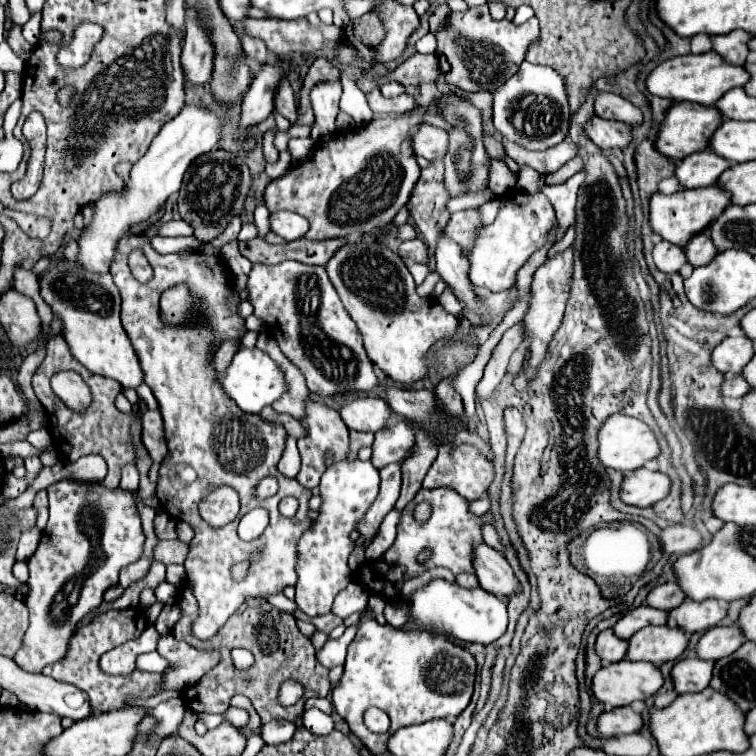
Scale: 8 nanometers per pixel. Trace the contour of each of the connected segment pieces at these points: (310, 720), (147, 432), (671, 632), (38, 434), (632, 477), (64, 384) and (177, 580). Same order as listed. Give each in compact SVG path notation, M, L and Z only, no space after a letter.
M312 708L304 712L304 726L314 734L328 734L334 728L334 722L328 714Z
M144 412L142 414L142 444L146 446L150 458L154 462L162 462L168 454L166 438L164 438L164 422L160 412Z
M646 626L640 632L636 632L630 640L628 640L628 660L646 660L652 662L656 666L662 666L668 660L676 660L688 646L688 634L682 632L680 628L670 628L670 626Z
M40 428L40 430L34 430L34 432L30 432L26 440L30 442L34 448L38 448L38 450L42 450L42 448L48 448L48 446L52 444L52 436L50 436L50 432L48 432L46 428Z
M640 468L624 478L620 488L620 498L626 504L646 508L666 498L670 494L670 486L672 480L666 474Z
M58 372L52 378L52 390L74 412L84 412L92 404L90 386L76 372Z
M168 564L166 566L166 580L174 586L180 586L184 582L184 568L180 564Z

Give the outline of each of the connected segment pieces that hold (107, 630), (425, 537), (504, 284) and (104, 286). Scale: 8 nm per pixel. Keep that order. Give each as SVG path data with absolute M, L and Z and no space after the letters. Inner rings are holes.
M126 608L126 610L108 610L104 614L96 614L86 626L80 626L74 636L70 638L68 642L68 652L62 660L54 662L54 664L48 664L42 674L46 676L52 676L54 680L58 682L66 682L74 684L84 690L90 698L90 710L92 714L100 712L110 712L110 710L118 710L118 708L124 708L126 706L126 700L128 698L150 698L150 696L156 696L162 688L162 682L164 678L160 674L150 674L150 672L142 672L142 670L134 670L126 676L110 676L106 672L100 670L98 666L98 660L104 652L116 648L116 646L122 646L124 642L128 640L134 640L138 638L144 628L146 628L148 620L146 620L146 612L144 610L136 610L136 608Z
M436 488L436 490L420 490L402 510L400 522L398 522L398 536L396 542L378 558L372 562L364 562L360 566L360 570L356 572L356 582L362 584L366 590L380 594L386 600L392 600L396 596L400 596L402 590L402 580L410 580L420 576L422 572L442 566L448 568L454 576L458 576L460 572L466 574L474 574L472 568L472 558L474 558L474 548L482 542L482 518L478 518L476 514L470 512L468 502L452 488ZM428 500L432 504L432 516L426 524L418 524L412 518L412 510L418 502ZM424 548L432 550L432 558L426 564L418 564L416 556L418 552L422 552ZM370 570L372 578L370 584L366 586L366 572Z
M514 192L512 196L504 198L504 206L500 208L496 220L490 226L480 228L476 236L476 244L470 258L470 280L476 288L486 288L490 292L504 292L516 286L516 272L526 264L526 260L540 250L546 242L550 232L556 228L556 216L550 200L540 194L524 194Z
M64 260L40 278L40 294L52 312L62 318L62 334L74 358L80 360L92 374L114 378L122 384L122 389L136 389L144 382L138 356L120 324L120 296L112 276L96 276L92 272L84 272L84 268L76 262Z

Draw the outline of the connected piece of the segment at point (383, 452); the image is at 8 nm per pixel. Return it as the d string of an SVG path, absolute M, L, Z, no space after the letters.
M400 420L393 427L376 432L370 462L374 464L374 468L382 470L392 462L402 460L414 442L415 431L407 422Z

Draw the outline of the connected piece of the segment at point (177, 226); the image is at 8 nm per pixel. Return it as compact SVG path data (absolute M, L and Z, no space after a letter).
M174 220L168 224L160 226L160 234L162 236L192 236L194 230L190 224L186 224L184 220Z

